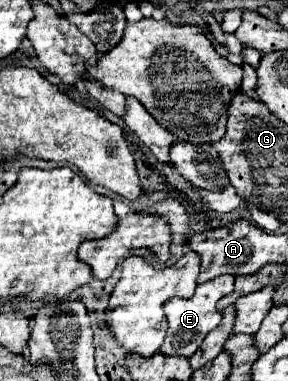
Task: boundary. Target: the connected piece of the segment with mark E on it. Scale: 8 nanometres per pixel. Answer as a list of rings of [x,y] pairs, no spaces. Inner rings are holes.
[[[220,275],[208,283],[198,285],[190,299],[172,297],[168,303],[164,303],[164,315],[168,321],[168,329],[166,329],[166,339],[158,353],[164,353],[168,357],[192,357],[196,353],[196,349],[200,347],[202,339],[206,337],[206,333],[210,333],[222,321],[222,313],[216,309],[216,303],[224,295],[232,293],[232,289],[234,289],[234,277]]]

